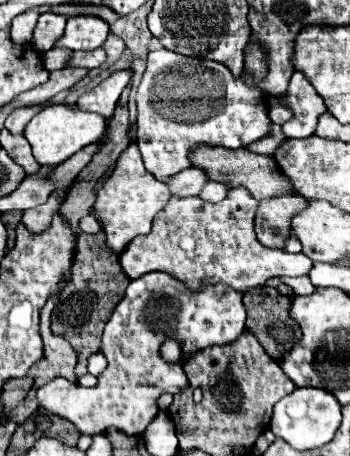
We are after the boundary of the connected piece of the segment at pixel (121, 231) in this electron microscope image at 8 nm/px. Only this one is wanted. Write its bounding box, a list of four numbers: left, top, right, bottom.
[94,144,172,254]

